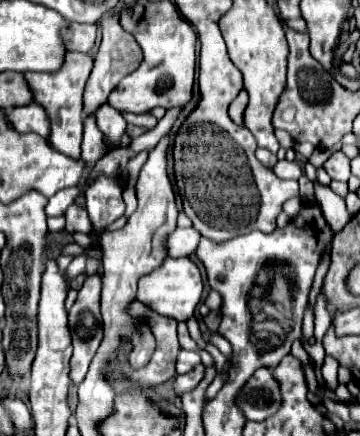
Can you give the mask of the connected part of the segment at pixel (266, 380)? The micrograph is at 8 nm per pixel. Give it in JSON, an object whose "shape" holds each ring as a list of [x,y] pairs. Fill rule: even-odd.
{"shape":[[[258,369],[252,379],[236,395],[236,405],[242,409],[246,419],[266,419],[280,407],[280,391],[272,379],[270,369]]]}

